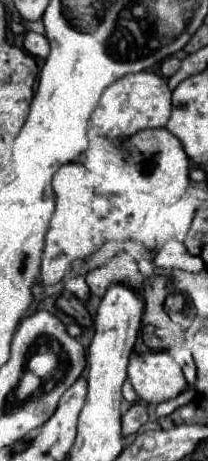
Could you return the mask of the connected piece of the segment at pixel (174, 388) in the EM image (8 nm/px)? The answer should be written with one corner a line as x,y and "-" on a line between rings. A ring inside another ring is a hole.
165,351
149,353
145,357
133,353
127,373
139,399
145,403
159,405
189,389
181,367

